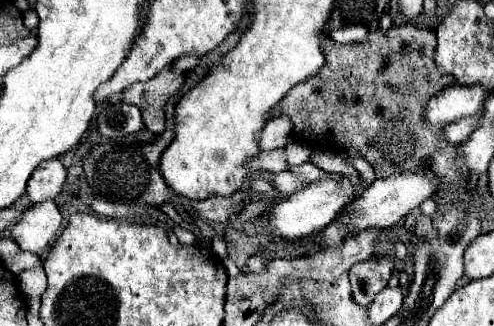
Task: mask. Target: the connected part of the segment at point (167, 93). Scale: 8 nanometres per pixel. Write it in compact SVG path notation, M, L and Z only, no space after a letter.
M168 65L164 71L156 73L152 79L144 83L134 83L132 87L122 91L122 101L136 105L142 111L142 119L146 129L152 131L152 135L162 135L164 133L164 109L166 103L172 95L180 91L180 87L186 83L184 73L180 75L178 71Z

